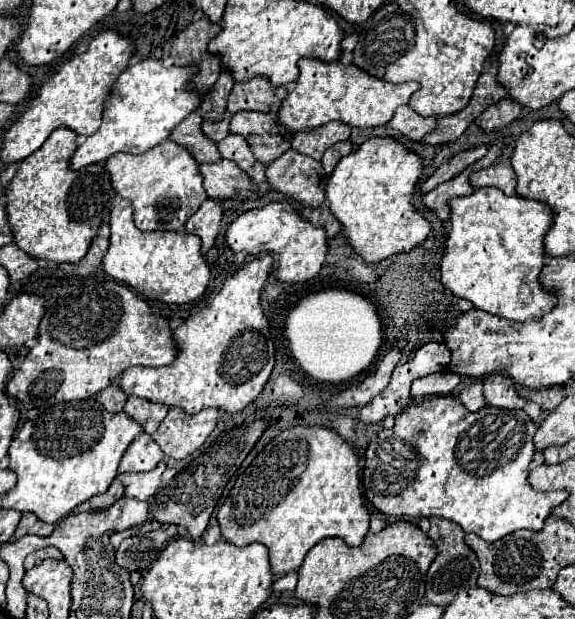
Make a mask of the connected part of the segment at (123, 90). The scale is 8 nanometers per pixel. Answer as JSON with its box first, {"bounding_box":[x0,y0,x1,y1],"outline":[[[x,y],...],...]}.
{"bounding_box":[71,60,201,170],"outline":[[[143,60],[131,64],[121,76],[111,92],[109,102],[105,102],[103,122],[95,134],[87,136],[83,144],[71,156],[71,168],[79,170],[89,164],[103,162],[117,152],[143,154],[149,148],[169,138],[169,132],[193,110],[199,108],[201,98],[189,90],[189,80],[195,76],[193,66],[171,66],[165,68],[157,60]]]}

